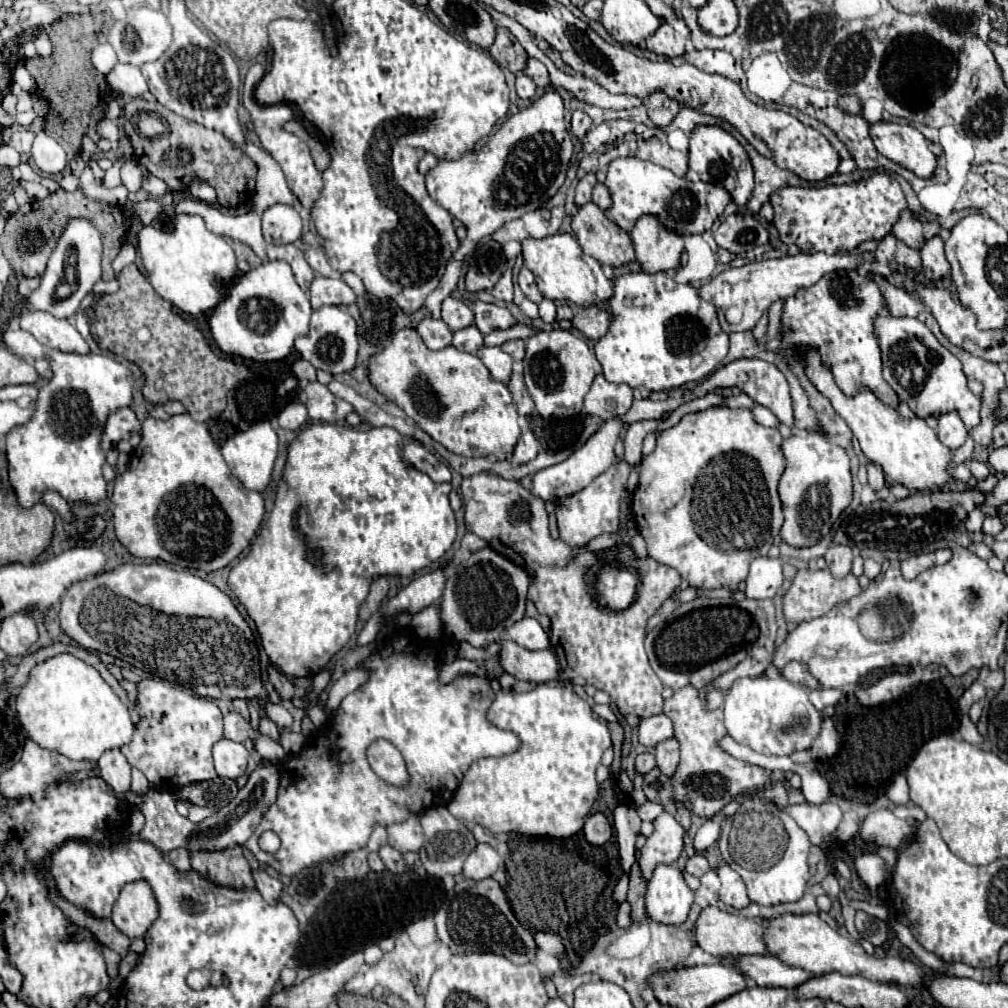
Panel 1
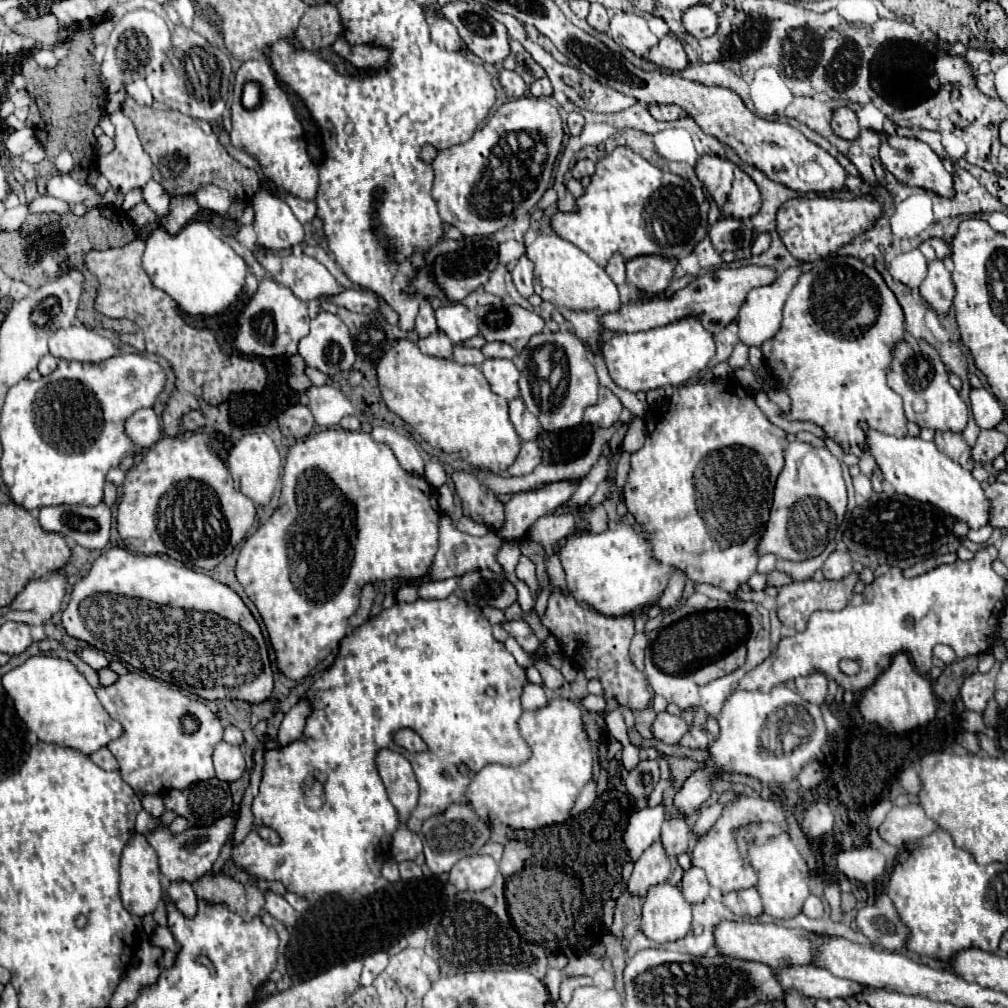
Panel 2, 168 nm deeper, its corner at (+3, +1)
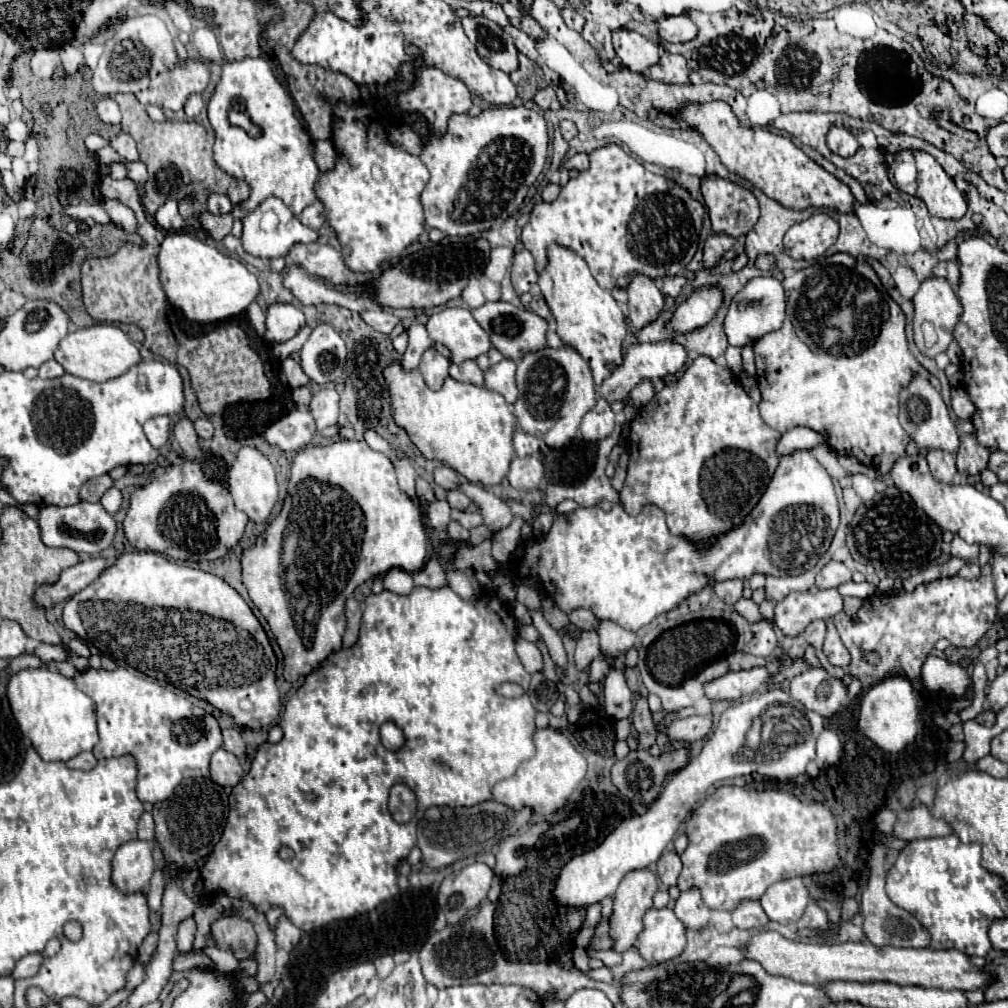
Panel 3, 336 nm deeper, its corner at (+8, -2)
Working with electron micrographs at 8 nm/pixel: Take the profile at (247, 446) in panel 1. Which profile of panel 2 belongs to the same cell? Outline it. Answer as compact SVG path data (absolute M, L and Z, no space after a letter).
M248 434L248 436L240 438L228 456L228 470L234 476L236 490L260 506L266 506L270 502L274 488L278 484L278 478L280 478L280 468L282 468L280 454L278 454L274 442L270 440L270 436L266 436L266 434Z

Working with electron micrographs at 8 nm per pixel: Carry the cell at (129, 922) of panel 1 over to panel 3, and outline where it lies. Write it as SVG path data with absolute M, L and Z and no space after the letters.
M141 839L123 843L113 857L113 883L119 891L143 893L153 875L151 845Z

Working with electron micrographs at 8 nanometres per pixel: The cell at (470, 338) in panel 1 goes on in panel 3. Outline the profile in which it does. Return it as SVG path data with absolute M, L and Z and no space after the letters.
M471 359L461 361L461 363L451 363L449 367L449 375L453 379L459 379L463 383L475 383L475 385L483 385L483 371L479 369L479 365Z

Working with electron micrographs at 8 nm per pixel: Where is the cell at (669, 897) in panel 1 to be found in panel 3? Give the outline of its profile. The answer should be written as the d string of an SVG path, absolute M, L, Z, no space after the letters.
M651 907L645 913L637 949L649 963L665 963L681 955L685 949L685 925L675 917L673 909Z

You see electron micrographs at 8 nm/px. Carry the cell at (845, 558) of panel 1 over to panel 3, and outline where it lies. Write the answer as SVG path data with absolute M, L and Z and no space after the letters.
M829 561L819 573L817 573L817 587L819 589L829 589L829 587L839 587L841 583L851 579L851 571L839 563L839 561Z

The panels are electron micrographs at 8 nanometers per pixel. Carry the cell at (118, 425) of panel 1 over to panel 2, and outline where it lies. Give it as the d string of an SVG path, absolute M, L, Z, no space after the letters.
M152 408L138 410L134 416L126 420L126 434L140 446L140 448L150 448L160 440L160 418Z

